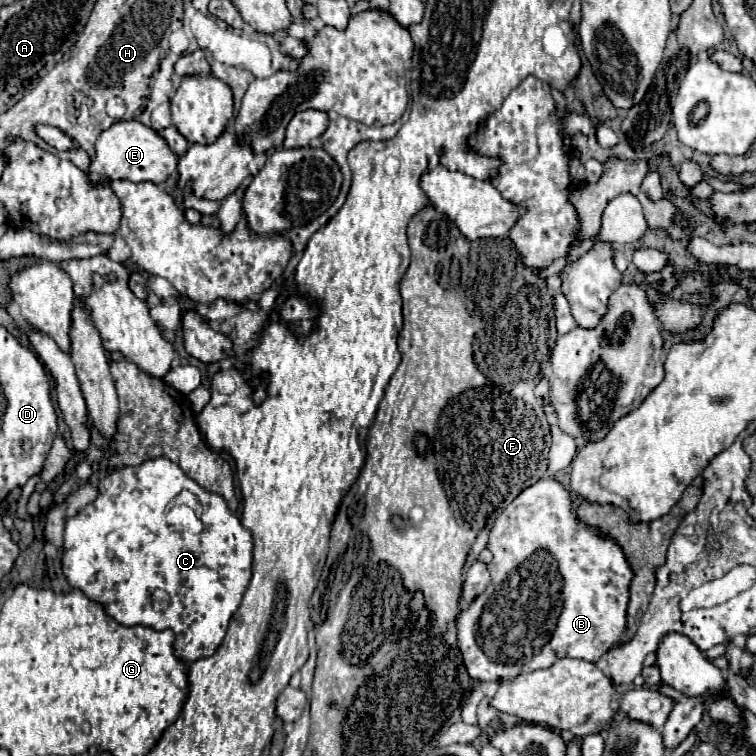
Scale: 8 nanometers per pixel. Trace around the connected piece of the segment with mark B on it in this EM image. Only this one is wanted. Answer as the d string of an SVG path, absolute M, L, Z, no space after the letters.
M540 479L538 483L534 483L532 487L524 489L494 521L492 531L490 531L490 539L488 539L488 549L492 551L494 559L488 565L492 581L486 587L486 591L482 595L478 595L470 607L466 611L460 613L458 617L458 647L462 651L462 661L464 667L468 671L468 675L476 681L496 681L496 679L512 679L520 673L530 673L536 669L546 669L552 667L558 659L562 657L572 657L572 659L584 659L590 663L596 663L604 653L608 653L622 637L624 629L626 629L626 605L628 605L628 585L632 579L632 569L622 553L622 549L610 539L600 535L596 529L582 525L576 519L576 513L572 511L572 501L570 501L570 493L554 479Z

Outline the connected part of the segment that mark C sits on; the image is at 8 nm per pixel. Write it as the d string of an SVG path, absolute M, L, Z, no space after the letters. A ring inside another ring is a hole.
M166 457L148 459L136 467L122 467L100 479L98 497L74 517L66 519L62 549L62 573L70 587L84 591L92 601L100 603L104 613L120 625L172 629L178 637L174 643L176 655L186 663L194 663L216 653L252 579L252 533L228 509L224 497L204 491ZM183 490L198 495L202 505L199 517L189 506L170 505ZM156 591L166 593L166 607L154 607Z

